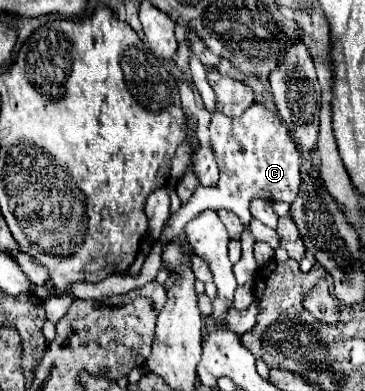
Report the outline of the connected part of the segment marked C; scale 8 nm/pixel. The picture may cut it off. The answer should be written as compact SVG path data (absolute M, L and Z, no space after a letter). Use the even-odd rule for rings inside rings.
M252 104L242 116L232 118L226 116L222 112L214 112L212 114L212 122L210 122L210 148L214 150L218 168L220 168L220 180L218 186L212 190L208 190L208 194L192 194L192 198L188 200L188 204L184 204L180 210L176 210L158 242L168 244L172 240L178 240L184 236L184 226L188 224L188 220L200 216L204 210L220 210L220 208L228 208L234 214L238 214L238 218L244 224L244 232L242 232L242 258L240 262L234 264L234 276L236 282L242 286L246 282L252 282L256 278L256 270L258 264L252 256L252 248L256 238L252 236L252 232L248 230L250 226L250 202L254 198L264 198L264 200L282 200L292 204L296 200L296 196L300 194L300 186L302 186L302 152L300 146L294 142L294 138L290 136L290 132L282 126L282 122L278 120L276 114L272 114L270 110L266 110L262 104Z

